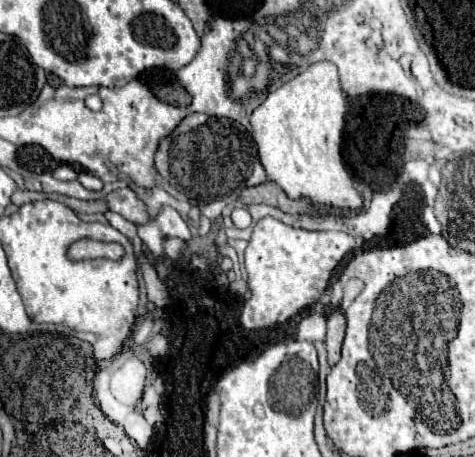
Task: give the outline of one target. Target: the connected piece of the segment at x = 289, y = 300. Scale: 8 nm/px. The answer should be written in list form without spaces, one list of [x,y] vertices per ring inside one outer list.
[[[274,217],[256,223],[246,249],[246,271],[250,297],[242,309],[242,325],[256,329],[260,325],[278,325],[312,307],[330,285],[332,271],[352,251],[354,237],[340,231],[304,231],[284,225]]]

